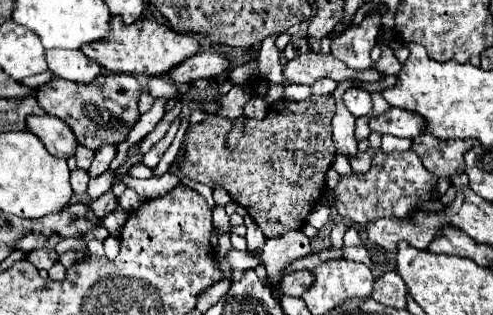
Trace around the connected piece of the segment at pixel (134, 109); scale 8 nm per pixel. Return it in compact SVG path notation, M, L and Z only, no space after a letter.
M103 73L97 77L97 81L87 85L55 77L51 83L37 89L37 101L49 115L59 117L73 129L79 145L91 151L99 151L103 145L119 147L127 139L129 131L141 117L141 91L143 87L137 77L125 73Z

